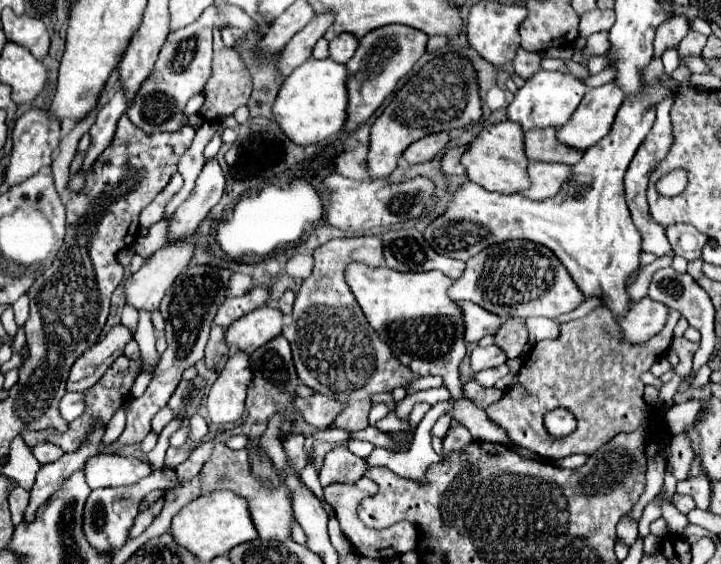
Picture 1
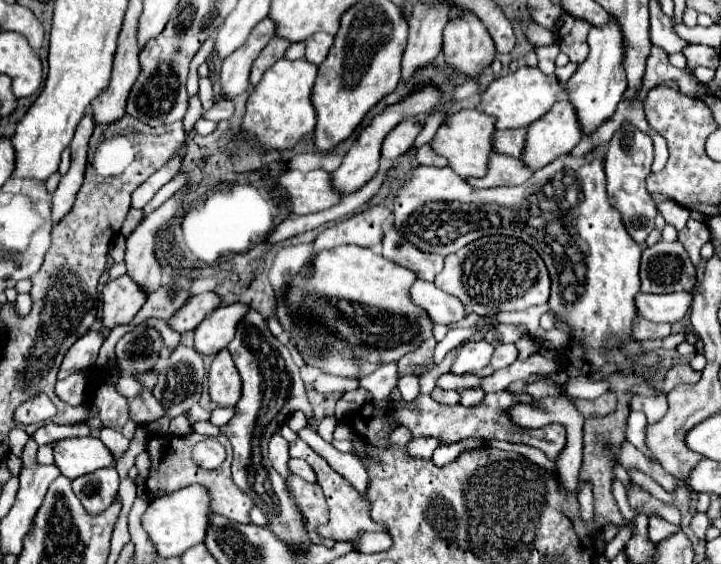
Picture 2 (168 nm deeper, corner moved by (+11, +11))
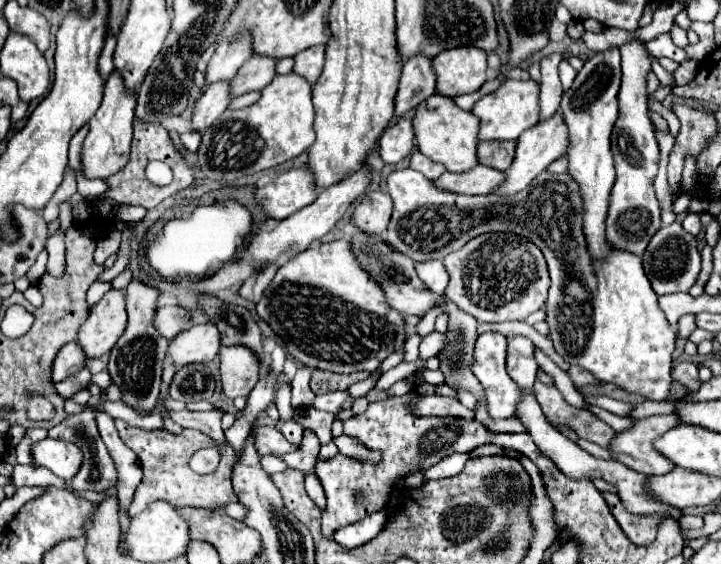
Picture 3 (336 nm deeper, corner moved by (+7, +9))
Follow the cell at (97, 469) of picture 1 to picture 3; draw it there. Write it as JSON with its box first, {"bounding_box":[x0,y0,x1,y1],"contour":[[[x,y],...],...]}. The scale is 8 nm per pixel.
{"bounding_box":[30,438,82,480],"contour":[[[52,438],[32,444],[30,454],[38,466],[48,468],[50,472],[54,472],[64,480],[72,480],[82,462],[82,454],[80,450],[76,450],[76,446],[72,446],[72,442],[66,444],[64,440],[52,440]]]}

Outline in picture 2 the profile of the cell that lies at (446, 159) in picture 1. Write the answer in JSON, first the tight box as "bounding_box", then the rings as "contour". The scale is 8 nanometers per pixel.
{"bounding_box":[416,144,448,166],"contour":[[[424,144],[416,150],[416,160],[420,164],[428,164],[428,166],[448,166],[448,160],[436,152],[432,152],[430,144]]]}

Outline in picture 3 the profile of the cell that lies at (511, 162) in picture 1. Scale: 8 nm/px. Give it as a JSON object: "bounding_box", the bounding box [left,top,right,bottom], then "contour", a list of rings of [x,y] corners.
{"bounding_box":[414,94,480,172],"contour":[[[434,94],[428,100],[416,106],[414,118],[414,136],[418,142],[418,150],[428,156],[432,162],[442,164],[448,172],[468,172],[476,166],[476,146],[478,146],[478,126],[480,122],[472,112],[464,112],[454,104],[452,98]]]}

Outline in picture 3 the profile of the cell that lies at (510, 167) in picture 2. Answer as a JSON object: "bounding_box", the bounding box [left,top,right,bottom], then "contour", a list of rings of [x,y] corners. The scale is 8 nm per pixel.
{"bounding_box":[434,164,504,196],"contour":[[[478,164],[472,170],[462,172],[462,174],[444,172],[434,184],[440,190],[444,190],[444,192],[476,196],[476,194],[488,194],[488,192],[492,192],[502,182],[502,178],[504,178],[502,172]]]}

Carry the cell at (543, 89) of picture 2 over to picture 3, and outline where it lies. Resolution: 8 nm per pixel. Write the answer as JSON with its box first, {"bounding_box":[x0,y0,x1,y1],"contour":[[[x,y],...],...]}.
{"bounding_box":[472,80,540,140],"contour":[[[504,80],[502,86],[480,98],[474,106],[472,106],[472,114],[476,118],[480,118],[480,132],[478,132],[478,140],[516,140],[524,130],[532,128],[538,122],[538,94],[540,94],[540,86],[534,80]]]}

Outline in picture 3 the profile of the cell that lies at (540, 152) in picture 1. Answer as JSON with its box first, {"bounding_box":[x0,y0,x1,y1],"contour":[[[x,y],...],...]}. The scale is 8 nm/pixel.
{"bounding_box":[478,142,516,170],"contour":[[[480,142],[478,162],[494,170],[506,170],[512,164],[516,142]]]}

